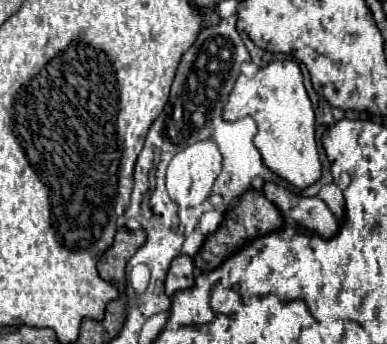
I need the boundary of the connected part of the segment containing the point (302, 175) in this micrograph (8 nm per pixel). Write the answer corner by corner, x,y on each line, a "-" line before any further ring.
272,61
270,65
258,69
254,77
240,75
230,93
222,117
226,121
252,117
258,123
254,145
258,147
264,165
294,187
306,189
308,185
320,179
322,171
314,139
314,109
304,89
302,71
296,61

